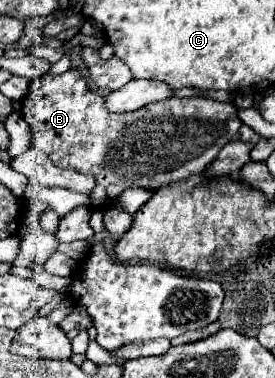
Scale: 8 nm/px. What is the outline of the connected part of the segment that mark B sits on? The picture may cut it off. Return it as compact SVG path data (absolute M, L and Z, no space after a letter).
M68 69L62 75L46 73L30 83L30 93L22 99L22 117L32 133L32 147L46 151L50 161L58 167L76 167L84 175L92 175L96 179L96 187L90 193L92 209L108 209L116 203L116 199L130 187L142 187L148 191L156 191L162 185L188 179L194 173L202 173L206 165L210 165L220 149L234 139L242 121L236 115L236 107L232 103L220 103L204 97L170 97L158 103L150 103L142 107L142 111L132 113L110 113L104 103L106 97L90 91L88 81L80 75L78 69Z

